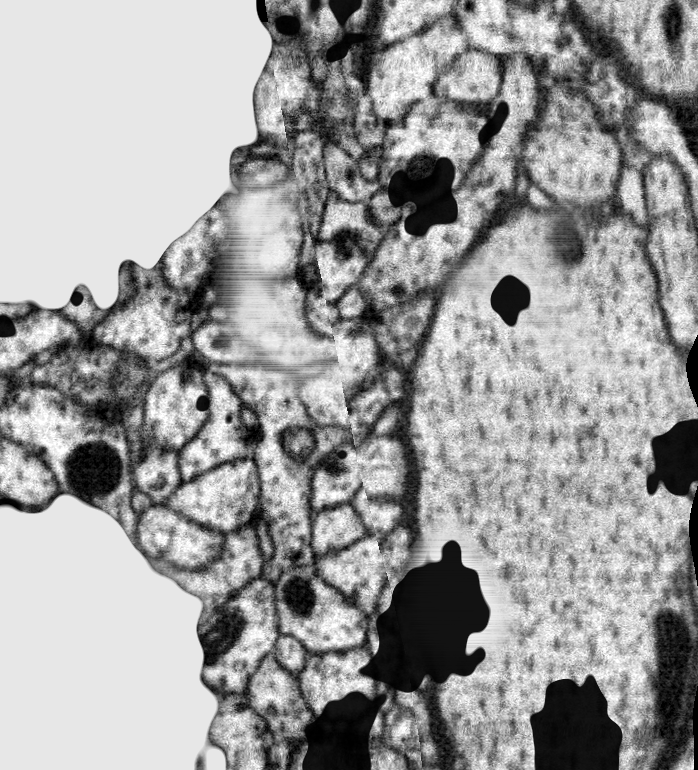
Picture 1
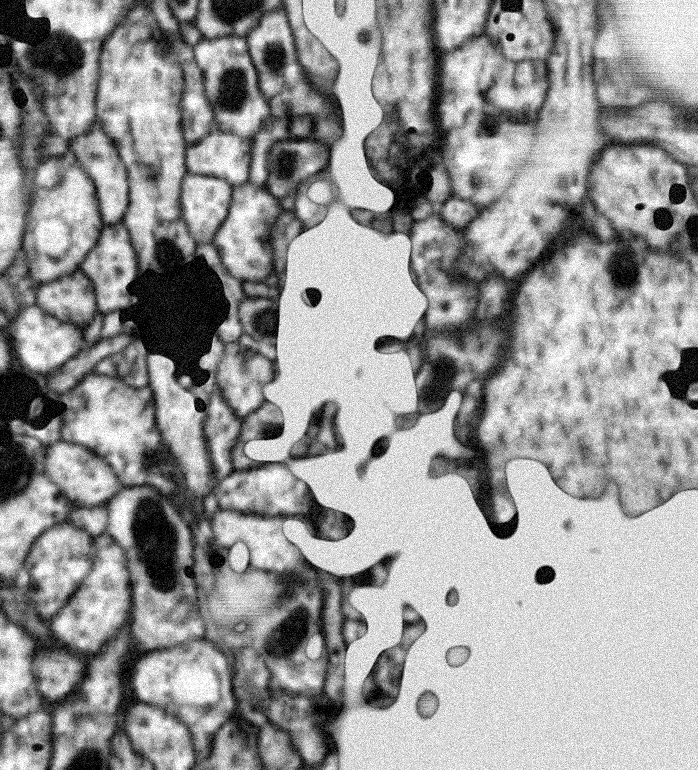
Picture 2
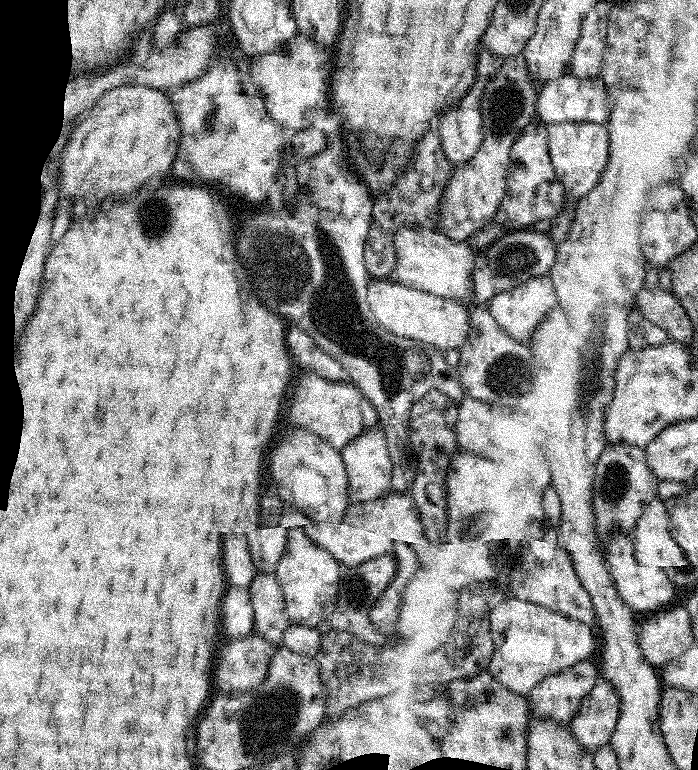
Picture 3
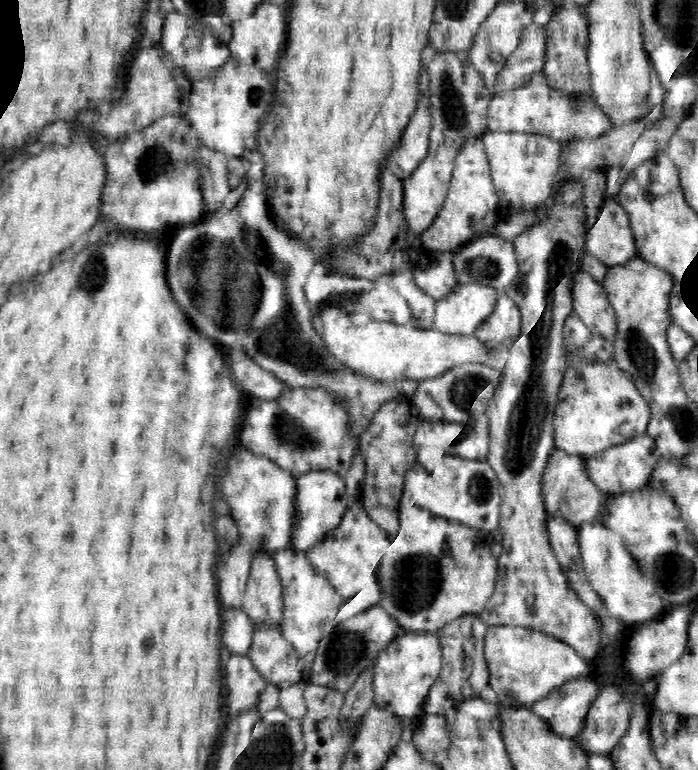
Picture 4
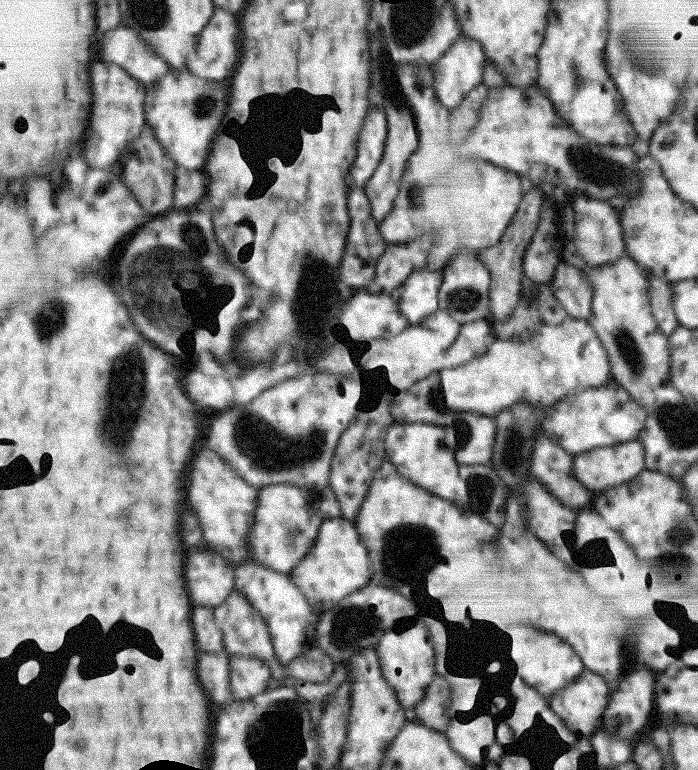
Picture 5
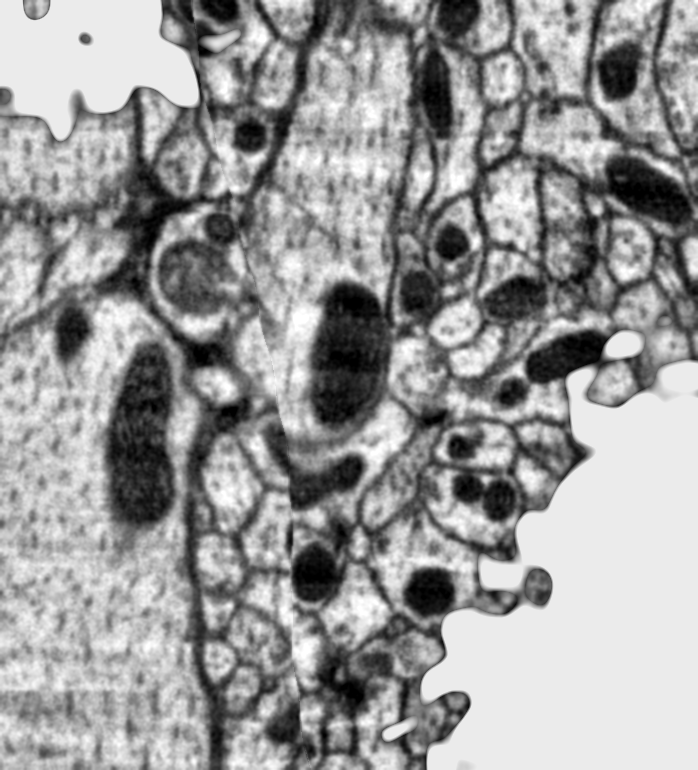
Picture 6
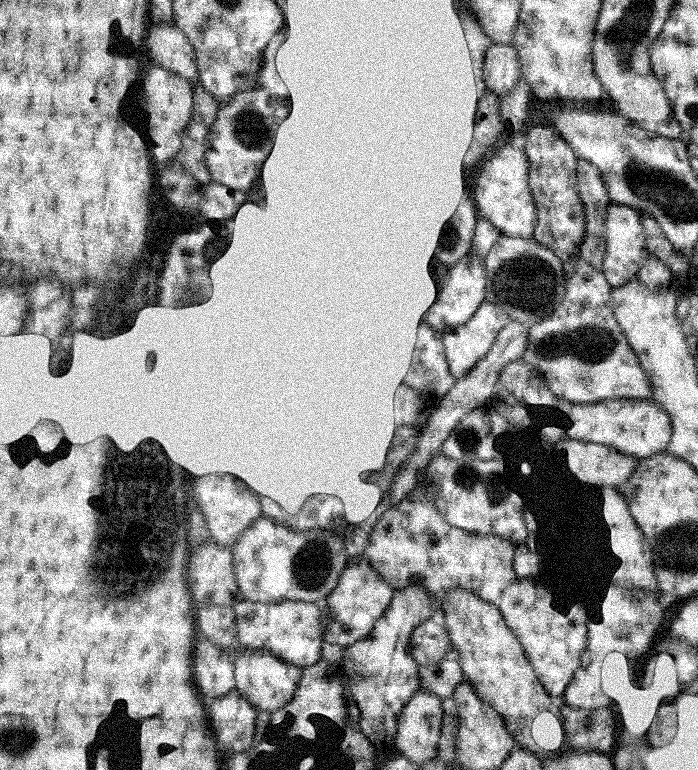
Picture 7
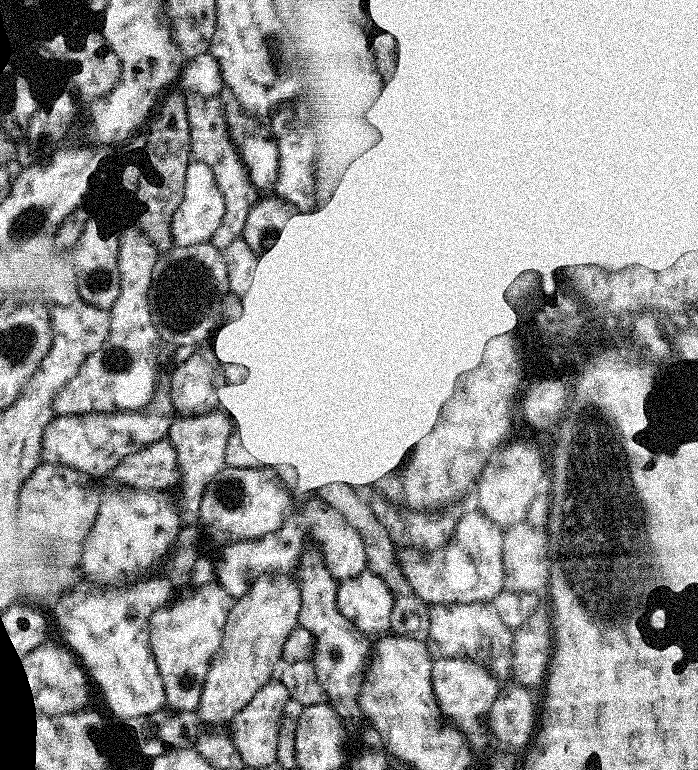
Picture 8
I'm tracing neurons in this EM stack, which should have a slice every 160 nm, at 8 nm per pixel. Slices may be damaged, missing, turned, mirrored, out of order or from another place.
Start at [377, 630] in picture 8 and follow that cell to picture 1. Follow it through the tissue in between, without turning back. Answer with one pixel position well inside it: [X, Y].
[307, 609]

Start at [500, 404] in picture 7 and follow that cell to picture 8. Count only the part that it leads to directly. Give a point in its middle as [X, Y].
[199, 384]

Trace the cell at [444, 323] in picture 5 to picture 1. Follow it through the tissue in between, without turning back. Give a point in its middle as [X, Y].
[177, 405]

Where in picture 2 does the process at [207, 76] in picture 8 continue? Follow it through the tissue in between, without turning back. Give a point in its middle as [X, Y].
[231, 80]

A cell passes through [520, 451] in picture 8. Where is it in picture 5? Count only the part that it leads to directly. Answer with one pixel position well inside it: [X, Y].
[224, 505]

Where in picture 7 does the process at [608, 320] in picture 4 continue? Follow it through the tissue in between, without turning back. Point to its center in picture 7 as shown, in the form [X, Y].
[591, 193]

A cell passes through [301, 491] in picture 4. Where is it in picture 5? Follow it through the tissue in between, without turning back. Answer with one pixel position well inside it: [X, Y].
[285, 525]

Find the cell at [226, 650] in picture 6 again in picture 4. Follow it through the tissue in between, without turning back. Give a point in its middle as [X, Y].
[242, 684]

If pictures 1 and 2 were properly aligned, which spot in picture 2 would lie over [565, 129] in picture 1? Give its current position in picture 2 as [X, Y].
[618, 128]

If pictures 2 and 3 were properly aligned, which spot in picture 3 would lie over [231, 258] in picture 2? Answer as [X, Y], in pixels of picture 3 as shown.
[548, 196]

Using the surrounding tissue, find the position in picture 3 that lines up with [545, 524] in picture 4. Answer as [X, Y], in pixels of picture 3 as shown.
[598, 511]

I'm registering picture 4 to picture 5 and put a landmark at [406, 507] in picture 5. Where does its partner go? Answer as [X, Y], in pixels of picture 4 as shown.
[417, 541]

